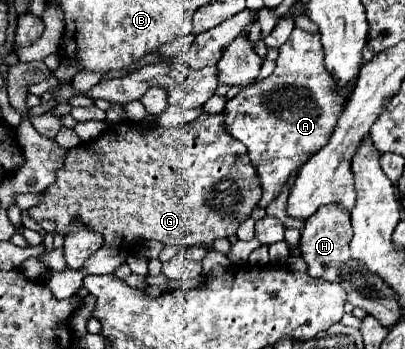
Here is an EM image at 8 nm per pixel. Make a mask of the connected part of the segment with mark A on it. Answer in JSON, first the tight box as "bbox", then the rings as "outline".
{"bbox":[224,28,354,208],"outline":[[[294,28],[290,38],[280,46],[276,70],[268,78],[248,84],[242,92],[228,100],[224,108],[224,124],[226,130],[248,148],[250,162],[260,176],[260,208],[266,208],[278,196],[278,192],[282,192],[288,178],[296,174],[302,164],[306,164],[308,158],[330,140],[352,90],[354,84],[340,92],[338,84],[324,68],[320,34]]]}

